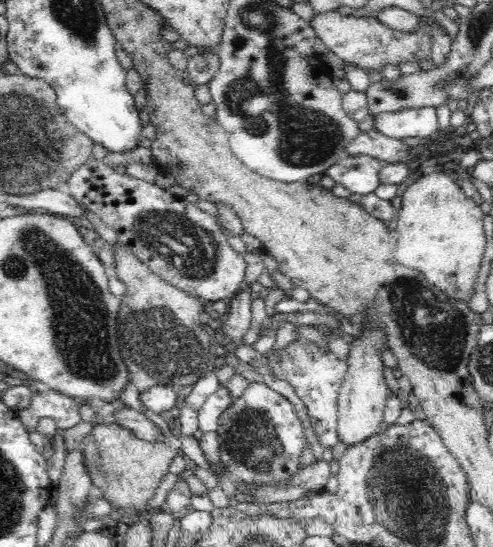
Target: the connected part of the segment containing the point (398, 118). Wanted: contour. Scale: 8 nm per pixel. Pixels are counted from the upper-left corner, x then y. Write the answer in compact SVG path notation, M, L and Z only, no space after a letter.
M435 107L403 109L374 114L374 129L393 139L430 137L437 132Z

